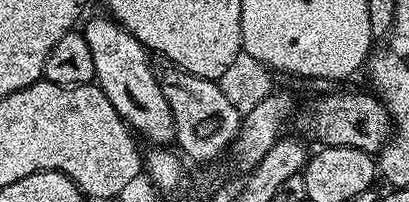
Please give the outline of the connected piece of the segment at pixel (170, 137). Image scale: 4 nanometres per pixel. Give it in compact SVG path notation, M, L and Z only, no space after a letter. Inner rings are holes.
M90 17L83 22L82 32L86 43L90 43L90 55L94 55L95 84L100 86L106 99L114 103L114 111L118 111L133 134L144 136L156 147L171 146L176 139L174 115L170 111L170 103L166 103L166 95L162 95L149 50L111 17Z

